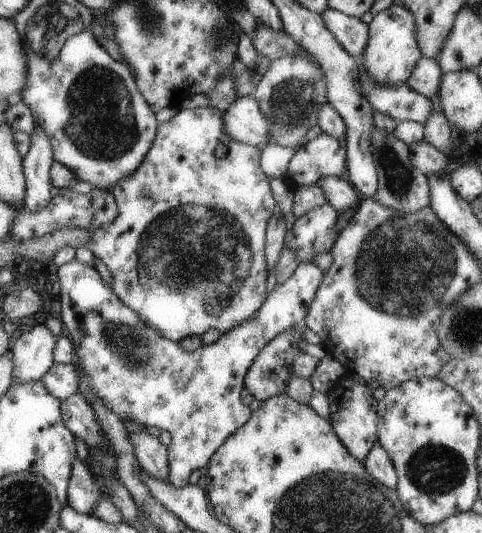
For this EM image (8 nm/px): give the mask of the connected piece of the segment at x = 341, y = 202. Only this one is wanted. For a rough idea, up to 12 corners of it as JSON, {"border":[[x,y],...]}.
{"border":[[320,176],[315,185],[336,214],[361,197],[346,177]]}

